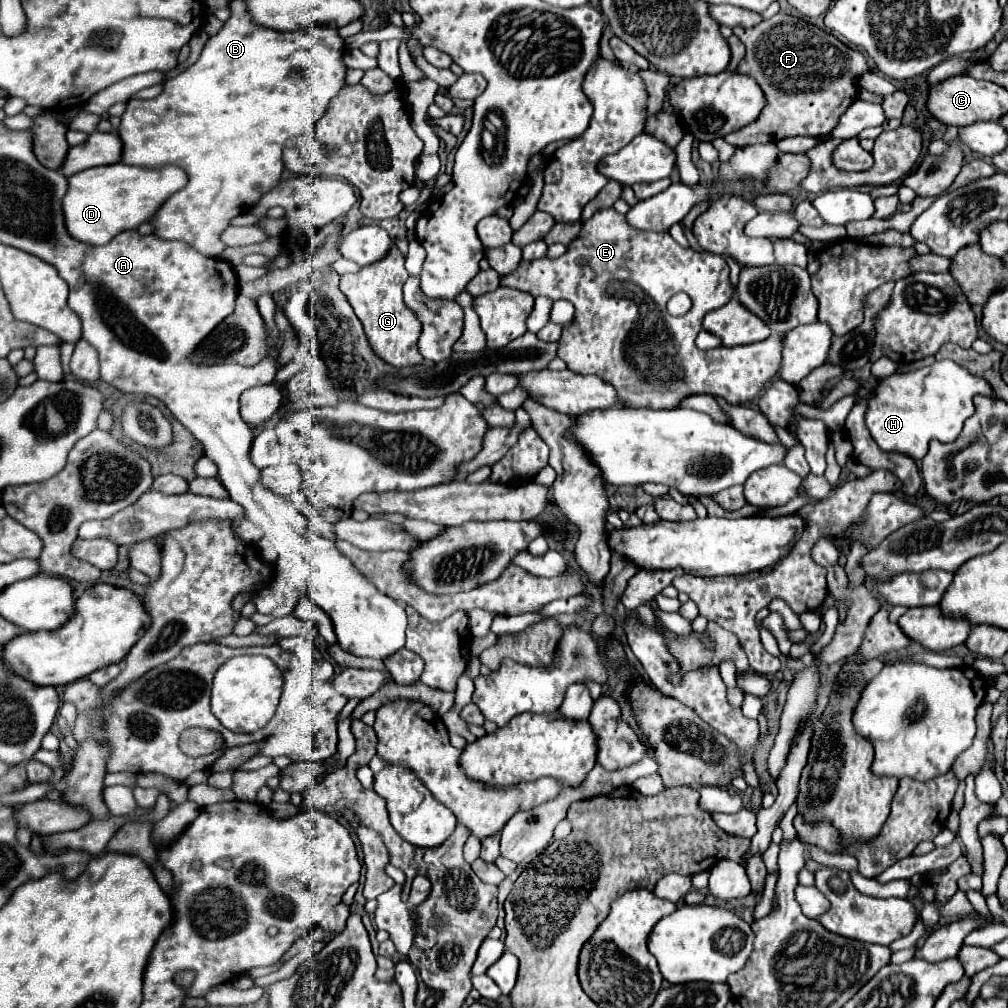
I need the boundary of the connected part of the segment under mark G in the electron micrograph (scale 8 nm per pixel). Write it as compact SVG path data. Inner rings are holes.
M395 245L385 259L363 267L355 275L341 277L341 293L347 297L355 315L363 323L371 349L377 353L377 357L383 357L383 361L393 365L395 369L419 365L423 361L423 357L417 349L421 325L419 325L417 317L413 315L413 311L409 311L407 305L403 303L403 293L401 293L407 277L409 277L409 273L405 269L405 257L401 255L401 251Z

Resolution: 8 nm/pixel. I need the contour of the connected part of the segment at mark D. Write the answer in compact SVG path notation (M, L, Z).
M125 163L91 167L69 177L69 191L63 199L65 225L77 241L89 245L105 245L117 233L137 229L149 221L157 209L179 189L187 185L187 173L177 165L161 169L141 169Z

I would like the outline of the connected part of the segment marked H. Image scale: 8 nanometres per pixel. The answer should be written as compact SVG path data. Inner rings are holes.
M951 359L937 361L929 367L905 373L891 375L879 381L877 395L869 401L869 409L865 415L867 427L875 439L875 443L883 451L897 451L921 461L929 449L931 439L939 439L943 443L951 443L963 429L965 419L975 413L973 397L983 395L989 399L997 399L991 385L969 369L955 365Z

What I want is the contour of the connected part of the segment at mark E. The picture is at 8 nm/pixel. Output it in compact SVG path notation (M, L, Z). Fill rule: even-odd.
M613 207L601 209L591 219L583 221L579 235L573 243L569 243L561 257L521 261L513 273L501 277L501 285L531 293L533 297L545 295L553 301L571 301L575 305L575 317L563 327L559 357L575 373L603 377L603 381L617 389L619 397L629 407L673 409L689 393L719 395L733 405L741 405L755 399L765 385L777 377L777 369L781 367L783 335L771 335L765 341L737 347L717 347L709 351L697 349L695 337L697 327L701 327L703 321L703 311L723 307L733 297L735 287L729 281L729 265L715 253L697 253L693 249L681 247L667 231L647 233L633 229L627 225L625 215L619 215ZM681 291L691 297L693 305L685 315L673 317L667 313L665 305L675 293Z

